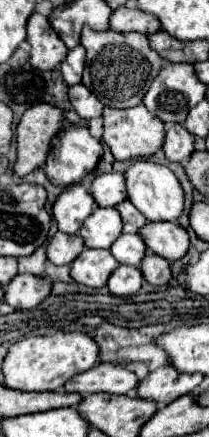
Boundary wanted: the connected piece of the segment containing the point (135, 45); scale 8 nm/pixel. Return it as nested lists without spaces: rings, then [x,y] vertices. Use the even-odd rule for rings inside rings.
[[[83,26],[81,44],[87,50],[87,66],[83,72],[83,84],[99,98],[103,106],[113,108],[131,108],[137,106],[147,94],[151,82],[161,70],[163,58],[149,46],[145,34],[135,32],[95,32],[89,26]]]

